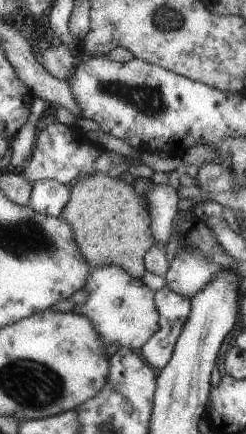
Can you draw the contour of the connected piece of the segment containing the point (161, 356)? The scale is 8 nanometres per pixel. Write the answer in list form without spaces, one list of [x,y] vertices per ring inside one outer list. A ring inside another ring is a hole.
[[[165,285],[153,292],[153,301],[158,313],[158,328],[137,353],[158,371],[167,365],[173,355],[175,342],[191,309],[191,300],[169,291]]]

